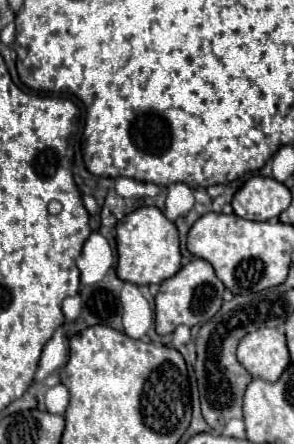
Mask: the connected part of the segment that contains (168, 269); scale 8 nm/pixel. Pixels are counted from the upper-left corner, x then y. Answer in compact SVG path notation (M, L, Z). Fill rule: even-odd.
M143 206L117 224L117 276L133 284L161 284L181 268L177 226L157 206Z

